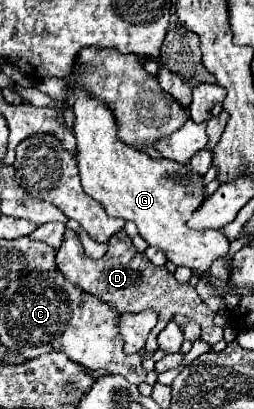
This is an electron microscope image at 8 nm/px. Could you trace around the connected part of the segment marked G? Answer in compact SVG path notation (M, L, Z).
M74 86L72 96L72 132L76 136L76 164L84 192L96 198L106 214L134 222L148 246L162 250L176 266L186 266L198 276L208 276L210 262L228 252L228 240L220 230L192 230L186 226L190 214L204 200L202 176L192 174L188 164L152 160L148 154L122 142L110 106L88 94L88 90L82 90L82 86Z

